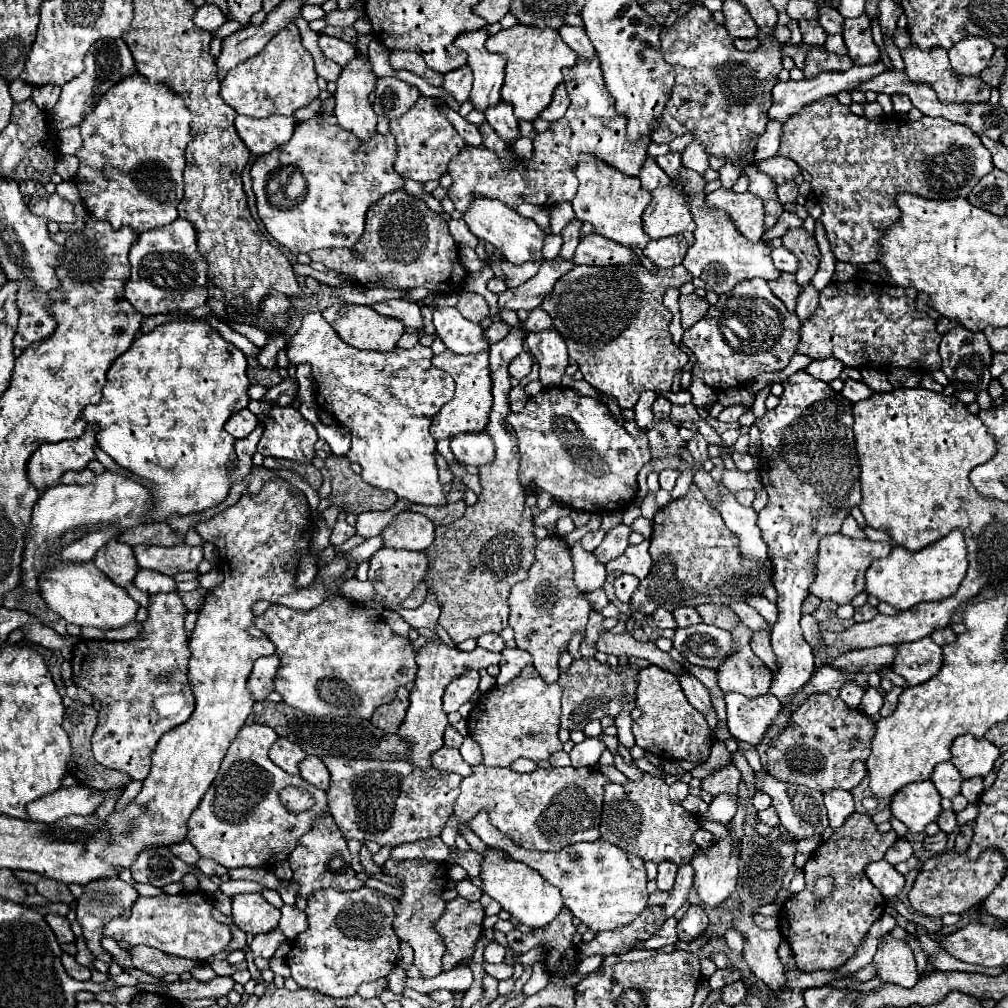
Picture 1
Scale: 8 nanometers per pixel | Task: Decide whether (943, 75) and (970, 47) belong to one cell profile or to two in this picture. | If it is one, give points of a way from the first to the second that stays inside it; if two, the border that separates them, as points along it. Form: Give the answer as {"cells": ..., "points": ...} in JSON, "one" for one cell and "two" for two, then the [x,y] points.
{"cells":"two","points":[[948,51],[948,57],[952,69],[955,70],[957,74],[963,75],[964,77],[979,76]]}

